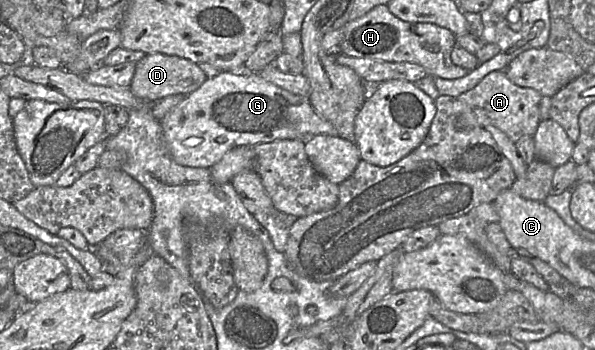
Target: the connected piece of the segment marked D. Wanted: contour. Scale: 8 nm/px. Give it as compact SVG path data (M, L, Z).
M148 54L136 64L130 89L142 102L157 102L171 95L188 95L196 91L208 77L198 64L177 56Z

